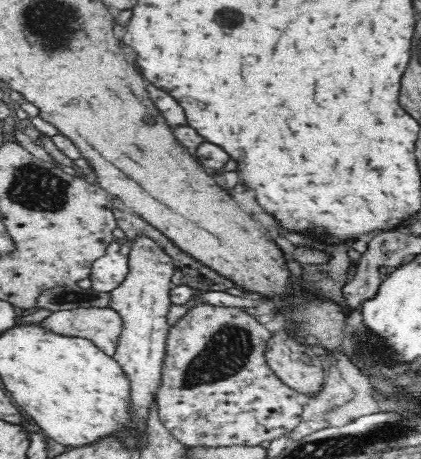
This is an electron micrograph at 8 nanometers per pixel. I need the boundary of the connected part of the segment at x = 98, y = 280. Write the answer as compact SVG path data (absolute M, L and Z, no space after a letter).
M110 248L106 256L98 258L92 266L92 290L94 292L112 292L118 288L128 274L128 258L118 252L118 248Z

